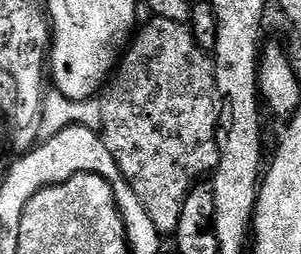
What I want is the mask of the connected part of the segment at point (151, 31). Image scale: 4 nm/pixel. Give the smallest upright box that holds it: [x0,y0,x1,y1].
[99,17,219,237]

